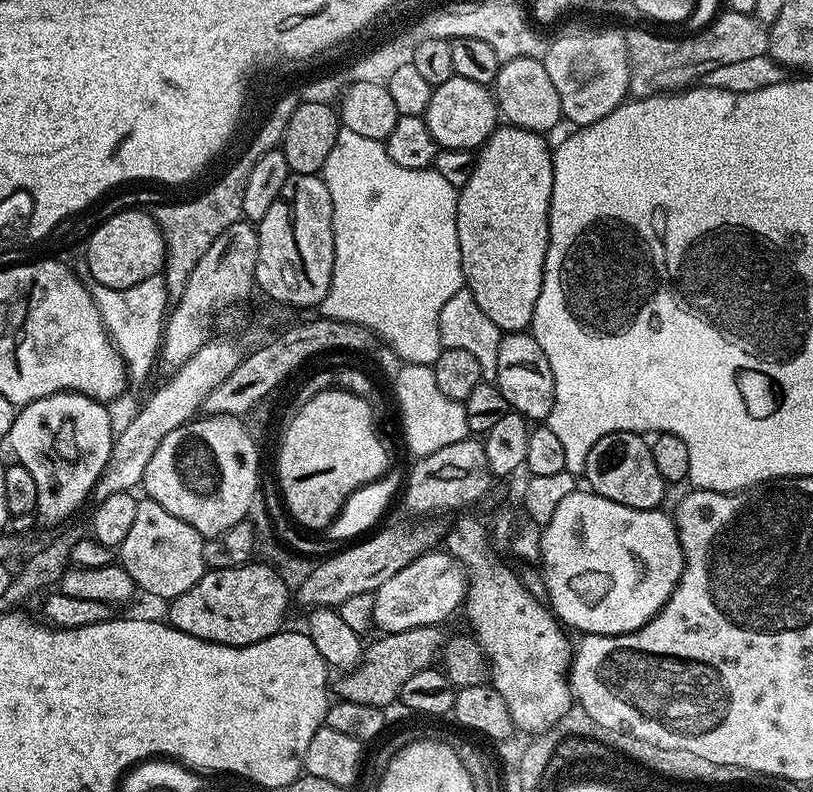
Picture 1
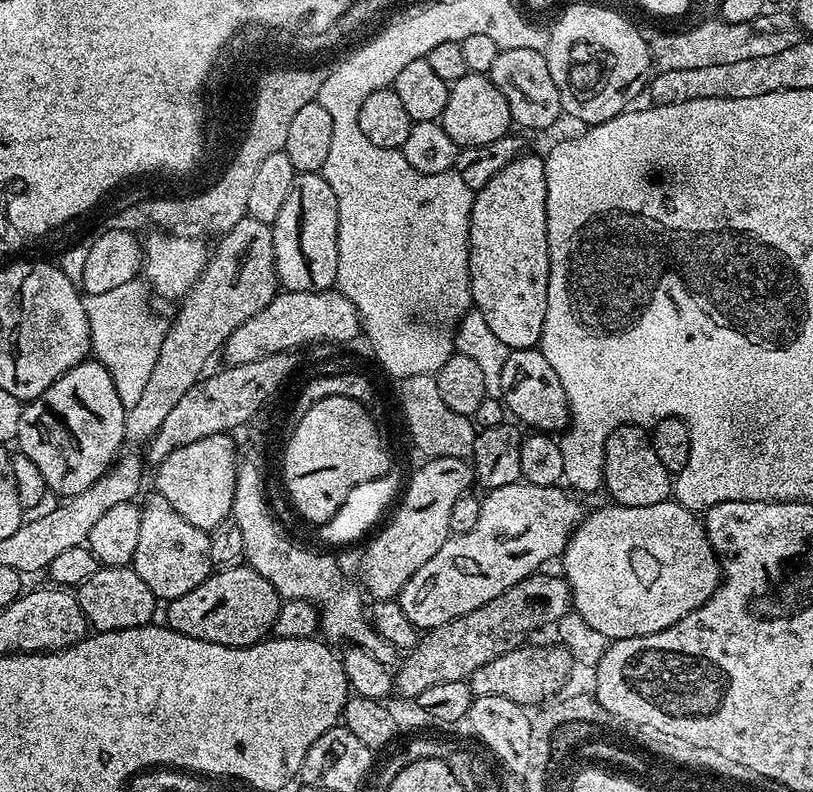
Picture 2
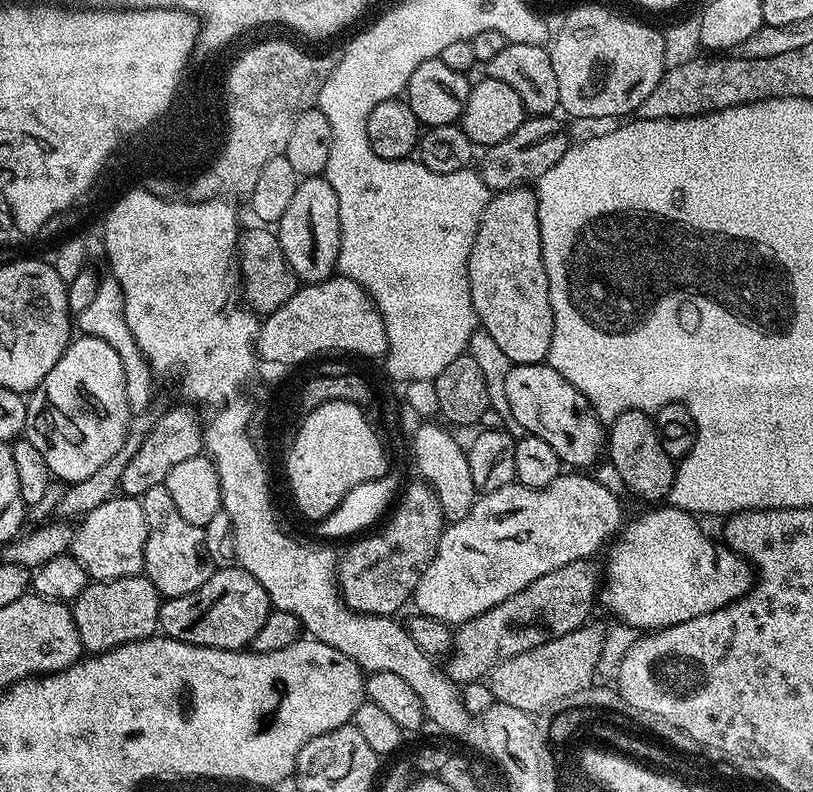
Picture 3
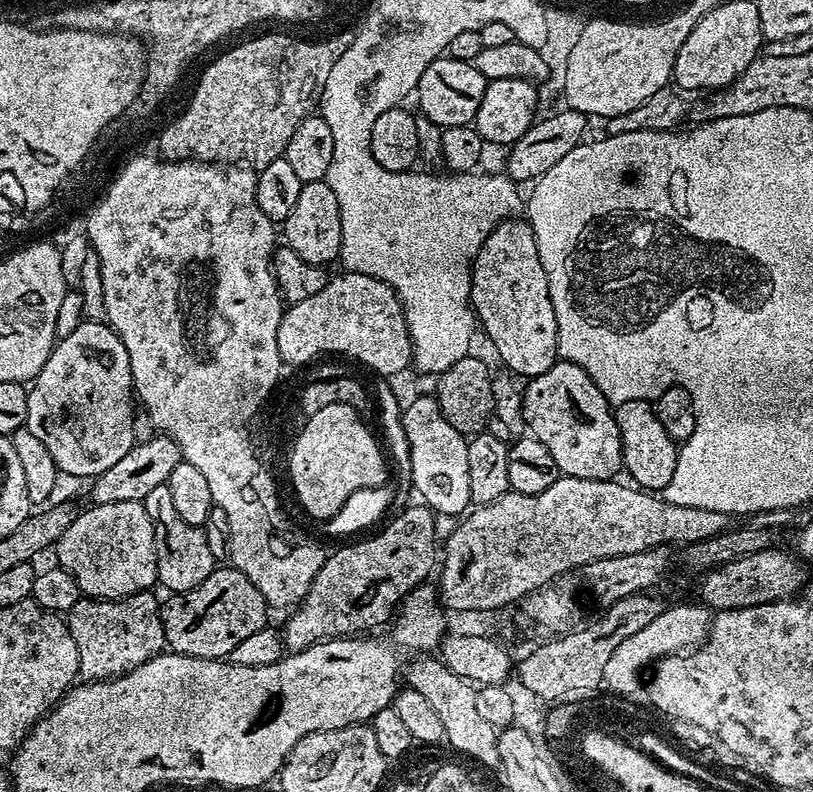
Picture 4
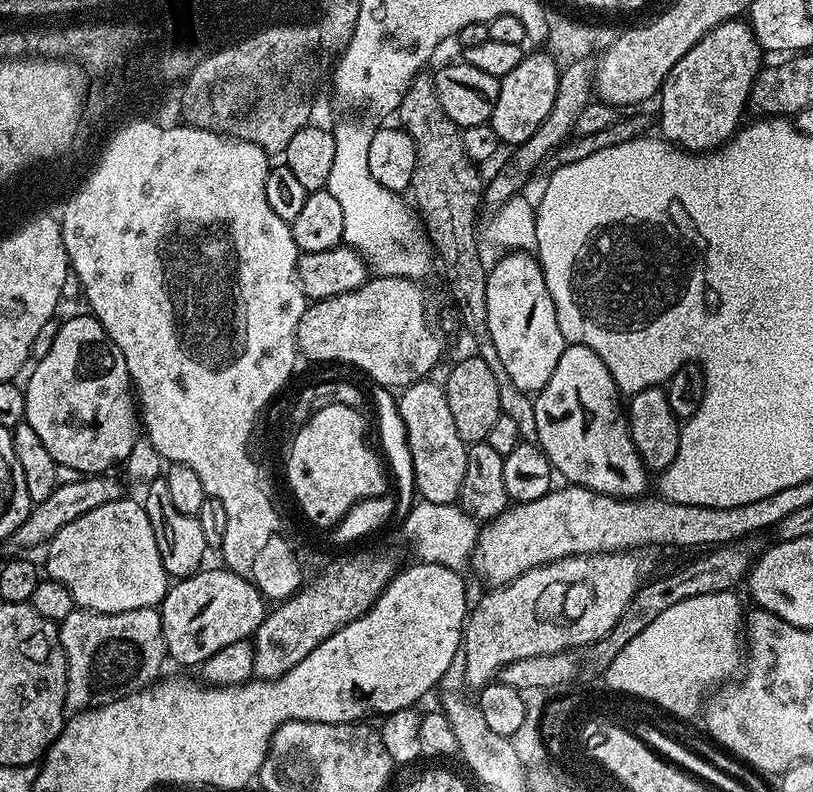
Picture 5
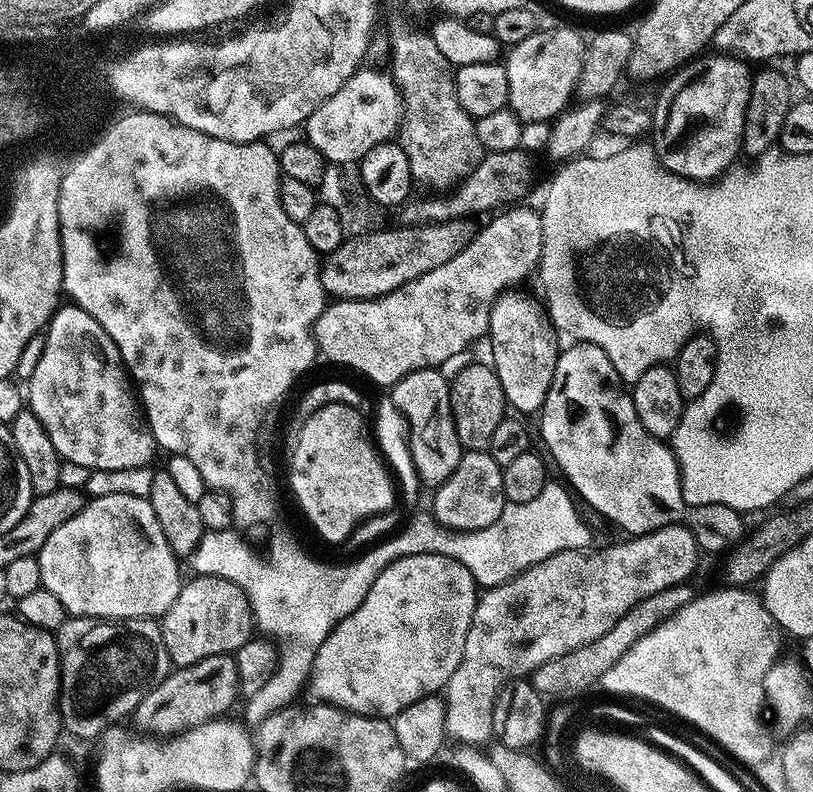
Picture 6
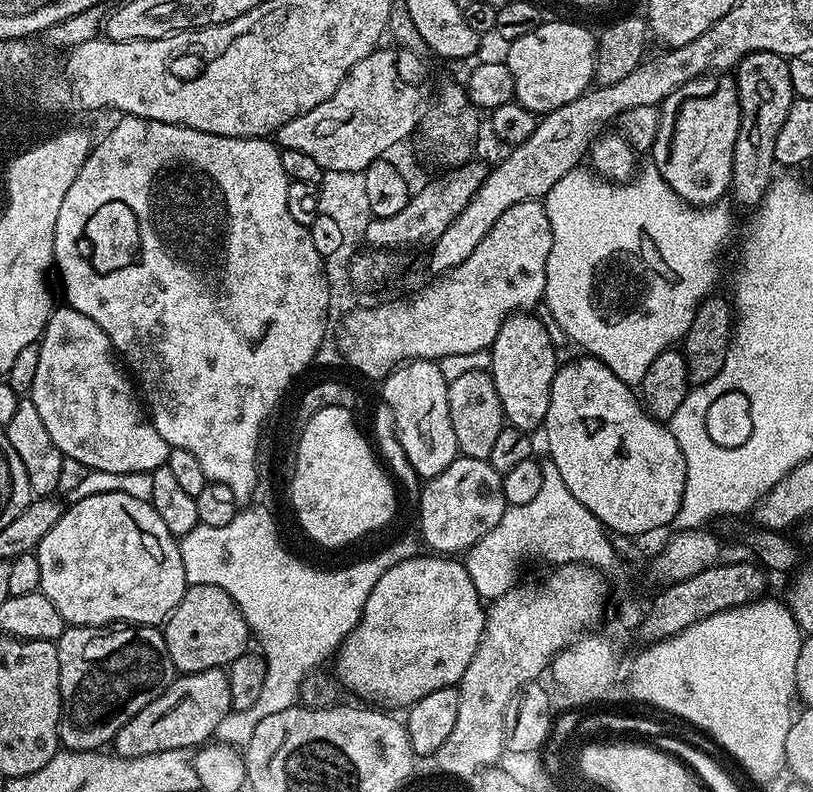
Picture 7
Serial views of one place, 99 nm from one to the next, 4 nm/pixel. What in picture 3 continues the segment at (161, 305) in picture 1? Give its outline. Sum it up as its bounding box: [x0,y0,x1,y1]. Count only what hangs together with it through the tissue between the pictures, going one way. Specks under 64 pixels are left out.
[76,276,154,417]

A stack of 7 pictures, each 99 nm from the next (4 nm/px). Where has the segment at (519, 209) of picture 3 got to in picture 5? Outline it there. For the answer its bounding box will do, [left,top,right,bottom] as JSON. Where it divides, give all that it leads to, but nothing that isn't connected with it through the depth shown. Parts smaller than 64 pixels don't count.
[486,250,566,394]

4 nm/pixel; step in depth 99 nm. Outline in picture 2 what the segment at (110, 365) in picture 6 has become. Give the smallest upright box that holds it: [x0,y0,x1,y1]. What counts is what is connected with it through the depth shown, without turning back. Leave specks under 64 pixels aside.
[15,358,126,498]

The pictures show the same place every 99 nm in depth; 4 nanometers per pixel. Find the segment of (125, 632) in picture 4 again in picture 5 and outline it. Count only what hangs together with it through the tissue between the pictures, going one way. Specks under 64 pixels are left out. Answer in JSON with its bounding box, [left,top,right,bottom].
[58,608,168,713]

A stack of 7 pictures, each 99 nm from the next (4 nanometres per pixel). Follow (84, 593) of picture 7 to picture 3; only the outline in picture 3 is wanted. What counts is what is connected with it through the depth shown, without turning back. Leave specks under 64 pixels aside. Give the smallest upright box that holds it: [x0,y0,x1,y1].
[70,494,147,582]

